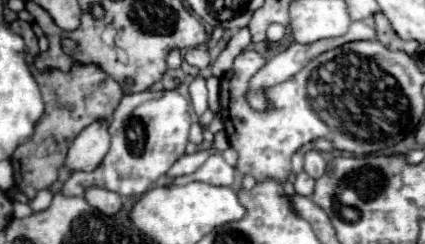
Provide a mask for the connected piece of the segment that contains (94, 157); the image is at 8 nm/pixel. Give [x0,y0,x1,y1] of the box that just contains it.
[66,121,110,171]

